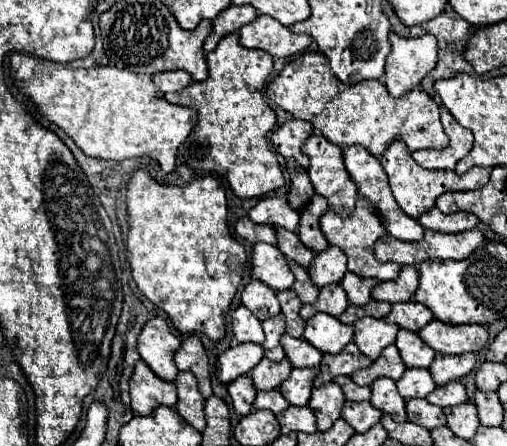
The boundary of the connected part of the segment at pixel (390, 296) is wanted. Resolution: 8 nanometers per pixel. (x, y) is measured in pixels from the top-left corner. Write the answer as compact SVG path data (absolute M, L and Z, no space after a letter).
M402 266L402 272L396 280L380 282L372 290L372 298L384 300L384 302L390 302L390 304L408 302L418 288L418 280L420 280L420 272L418 272L416 266Z

